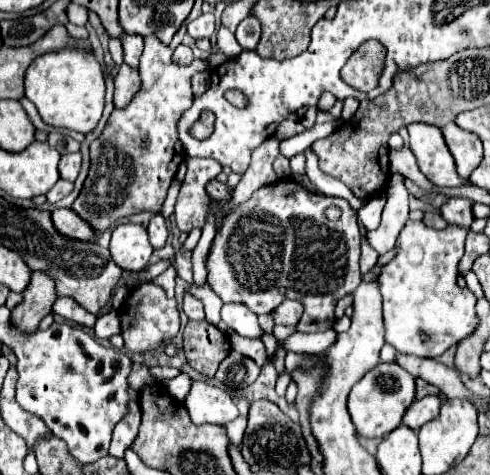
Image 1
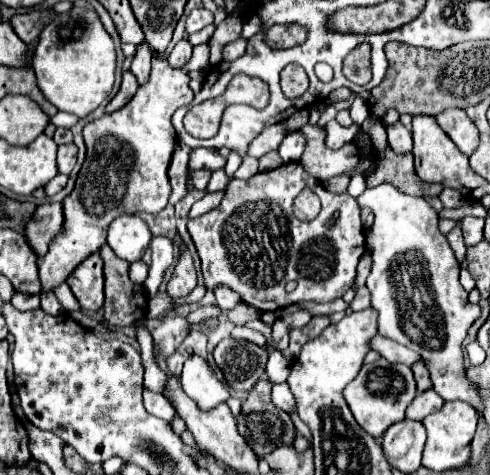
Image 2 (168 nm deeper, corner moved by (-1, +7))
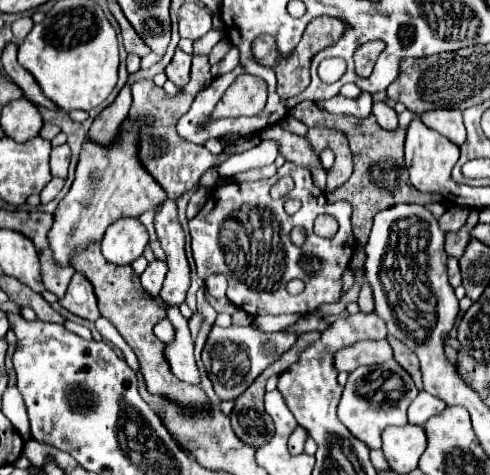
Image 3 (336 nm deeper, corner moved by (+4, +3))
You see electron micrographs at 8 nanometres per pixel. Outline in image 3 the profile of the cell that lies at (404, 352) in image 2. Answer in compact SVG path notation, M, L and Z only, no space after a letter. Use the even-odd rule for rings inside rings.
M363 340L335 352L335 370L353 372L359 366L381 364L387 360L393 360L393 352L387 340Z

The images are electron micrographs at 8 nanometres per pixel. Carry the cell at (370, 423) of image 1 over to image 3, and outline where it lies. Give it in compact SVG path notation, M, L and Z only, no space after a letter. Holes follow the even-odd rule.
M385 362L385 364L375 364L375 366L359 366L357 370L353 370L349 374L347 384L343 388L343 396L341 396L341 404L339 404L339 420L367 448L381 448L381 432L387 426L405 426L407 424L407 408L419 394L411 376L407 372L397 372L395 370L397 366L393 366L393 364L395 362ZM369 372L391 372L389 378L385 380L385 384L379 388L381 392L377 392L377 398L373 396L371 400L357 394L357 386L369 386Z

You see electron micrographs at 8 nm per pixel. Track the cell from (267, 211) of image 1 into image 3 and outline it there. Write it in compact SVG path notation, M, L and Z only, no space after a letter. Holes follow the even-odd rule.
M285 162L273 178L255 180L255 182L225 182L219 184L201 212L189 220L191 232L191 248L197 266L197 274L205 280L211 274L225 274L229 280L227 298L241 310L257 314L307 314L327 302L339 302L341 298L341 274L347 268L353 252L355 252L355 238L351 232L351 204L349 202L333 202L329 204L325 192L319 190L313 180L311 172L303 166ZM283 176L291 176L295 180L295 188L279 198L273 200L269 196L269 188ZM289 198L301 200L301 210L289 218L285 218L283 204ZM329 214L335 216L339 222L339 230L331 238L321 238L313 232L313 222L317 216ZM299 224L307 228L309 240L303 248L297 248L289 242L291 228ZM281 242L281 244L267 244ZM327 242L333 244L317 244ZM293 278L305 282L305 290L297 296L291 296L285 290L285 284Z

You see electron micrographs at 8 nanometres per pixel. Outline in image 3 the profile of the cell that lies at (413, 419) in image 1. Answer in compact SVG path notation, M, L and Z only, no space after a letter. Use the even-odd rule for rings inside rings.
M421 390L419 396L409 406L409 422L423 426L431 416L443 412L445 406L447 404L443 400L439 400L439 398L435 398L435 396Z

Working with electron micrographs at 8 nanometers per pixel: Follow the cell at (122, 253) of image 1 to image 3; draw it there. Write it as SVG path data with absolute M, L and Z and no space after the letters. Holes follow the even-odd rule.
M121 218L105 230L101 252L113 264L131 264L143 254L147 242L147 228L137 218Z

